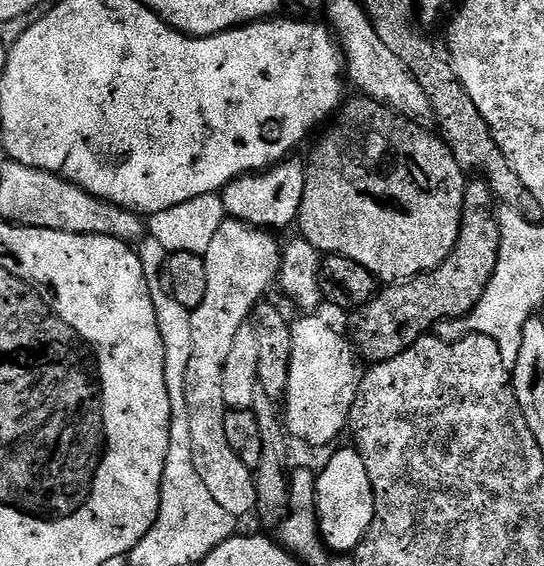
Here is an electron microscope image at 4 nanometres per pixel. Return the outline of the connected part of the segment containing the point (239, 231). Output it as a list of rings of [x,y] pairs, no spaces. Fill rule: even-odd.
[[[236,220],[224,222],[210,240],[210,249],[202,254],[206,265],[206,297],[202,305],[192,312],[193,349],[190,354],[190,369],[186,369],[186,410],[190,417],[190,442],[194,445],[194,469],[198,469],[198,477],[210,489],[210,494],[226,513],[243,517],[252,515],[256,510],[256,476],[253,468],[242,465],[241,459],[230,449],[226,442],[226,413],[230,410],[226,405],[226,397],[222,397],[222,373],[226,369],[226,357],[234,342],[238,329],[249,322],[256,307],[265,298],[264,295],[277,282],[280,274],[281,244],[276,244],[277,236],[259,227],[250,227],[247,223]]]

